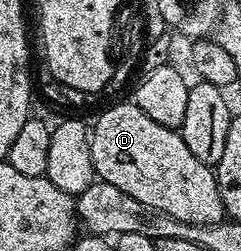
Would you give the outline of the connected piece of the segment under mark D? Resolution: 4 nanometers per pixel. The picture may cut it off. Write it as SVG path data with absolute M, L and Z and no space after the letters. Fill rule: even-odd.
M125 100L102 111L96 127L91 127L90 137L92 163L99 181L122 188L126 196L134 196L134 200L142 200L142 204L158 208L174 216L174 220L190 224L225 221L215 169L202 164L202 160L186 148L186 140L179 132L150 120L135 102Z

